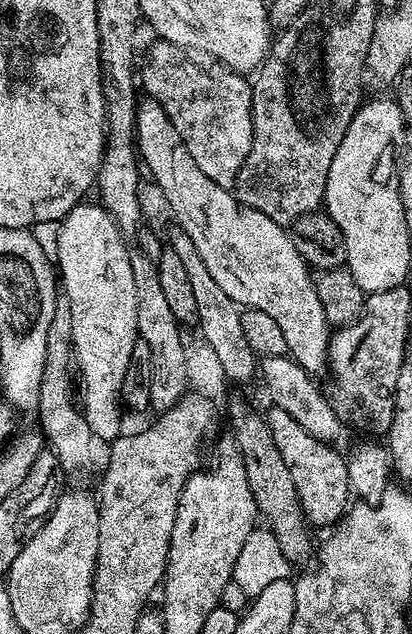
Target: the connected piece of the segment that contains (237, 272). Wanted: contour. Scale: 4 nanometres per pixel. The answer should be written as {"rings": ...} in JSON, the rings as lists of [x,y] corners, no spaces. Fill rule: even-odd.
{"rings":[[[148,96],[142,97],[137,103],[136,152],[144,169],[149,169],[150,176],[157,181],[170,212],[177,217],[174,218],[176,225],[181,226],[187,236],[191,236],[195,248],[199,248],[199,256],[203,256],[203,264],[207,264],[207,272],[215,276],[219,288],[223,288],[223,292],[227,292],[227,296],[231,296],[238,307],[267,312],[267,316],[271,316],[271,320],[275,320],[275,324],[279,324],[283,331],[289,349],[288,357],[298,362],[307,373],[324,375],[329,365],[331,327],[313,287],[313,274],[297,250],[294,235],[286,227],[271,220],[271,216],[242,206],[232,189],[211,180],[211,176],[205,176],[199,164],[191,160],[191,152],[187,152],[167,112],[163,112],[161,105]]]}

